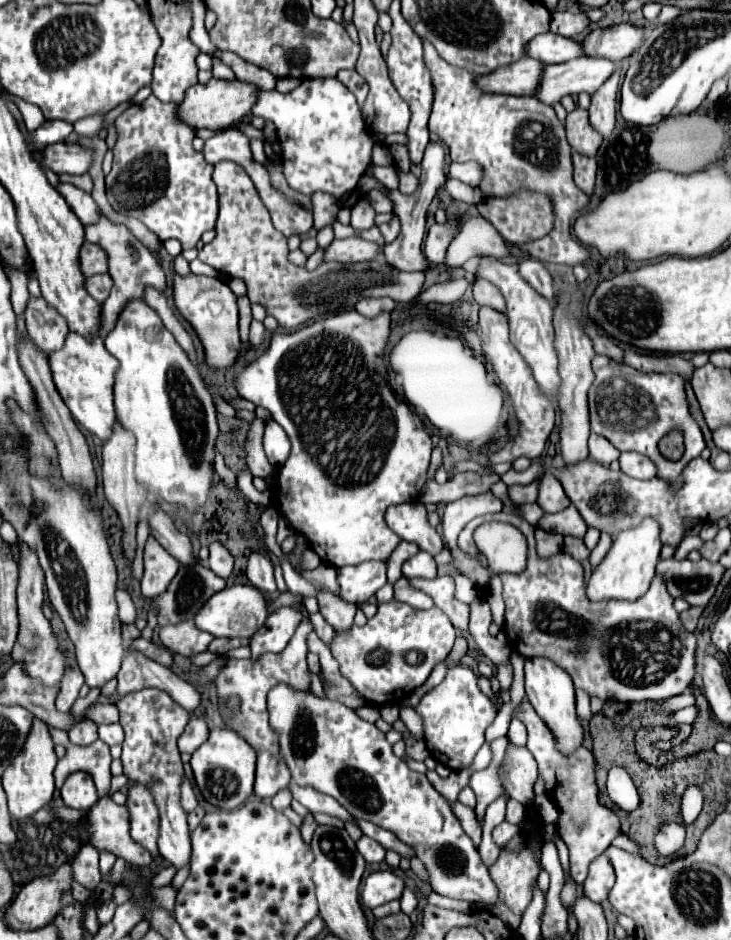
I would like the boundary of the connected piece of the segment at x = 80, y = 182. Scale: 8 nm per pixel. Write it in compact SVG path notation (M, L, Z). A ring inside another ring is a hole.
M63 174L63 176L59 176L59 180L61 180L61 182L71 182L71 184L83 188L85 192L91 192L91 186L93 186L89 174L87 174L87 176L69 176L69 174Z

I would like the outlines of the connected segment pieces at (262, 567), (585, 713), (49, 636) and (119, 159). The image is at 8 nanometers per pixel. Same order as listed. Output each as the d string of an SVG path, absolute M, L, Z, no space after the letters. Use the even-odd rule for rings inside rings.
M253 552L249 556L249 566L247 566L247 578L249 582L263 590L263 592L275 592L275 578L273 578L273 564L269 560L267 554L261 552Z
M577 690L577 716L581 720L591 720L591 710L589 710L589 694L583 690Z
M17 542L19 544L19 556L17 556L17 564L19 564L19 584L17 584L17 602L19 602L19 636L13 648L13 658L17 662L25 662L27 664L27 672L33 678L41 678L43 684L53 686L61 682L63 676L63 654L59 652L59 642L53 636L51 624L49 620L43 616L41 612L41 604L45 600L45 572L39 566L39 558L35 556L35 550L31 550L27 544Z
M153 94L139 106L129 106L117 120L117 144L113 146L113 168L107 174L107 200L115 212L141 220L161 242L175 238L183 250L195 248L203 232L215 228L219 196L211 178L213 166L205 162L203 154L193 150L195 130L177 118L177 106L173 102L161 102Z

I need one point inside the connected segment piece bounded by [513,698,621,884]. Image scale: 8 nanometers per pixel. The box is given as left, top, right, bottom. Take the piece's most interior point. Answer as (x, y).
(587, 828)

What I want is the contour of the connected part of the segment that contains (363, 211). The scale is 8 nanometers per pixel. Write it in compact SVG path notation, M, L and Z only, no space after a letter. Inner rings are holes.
M363 196L351 208L351 226L353 228L371 228L373 224L375 224L375 210L369 204L367 196Z

